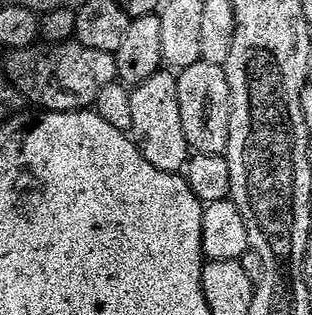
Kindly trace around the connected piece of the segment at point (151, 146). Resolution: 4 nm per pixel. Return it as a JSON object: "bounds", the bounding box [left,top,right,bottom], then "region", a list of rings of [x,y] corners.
{"bounds":[130,69,188,172],"region":[[[170,69],[157,71],[131,90],[132,125],[130,131],[140,153],[156,169],[181,172],[188,158],[188,148],[184,129],[180,125],[180,101],[178,100],[178,81]]]}

